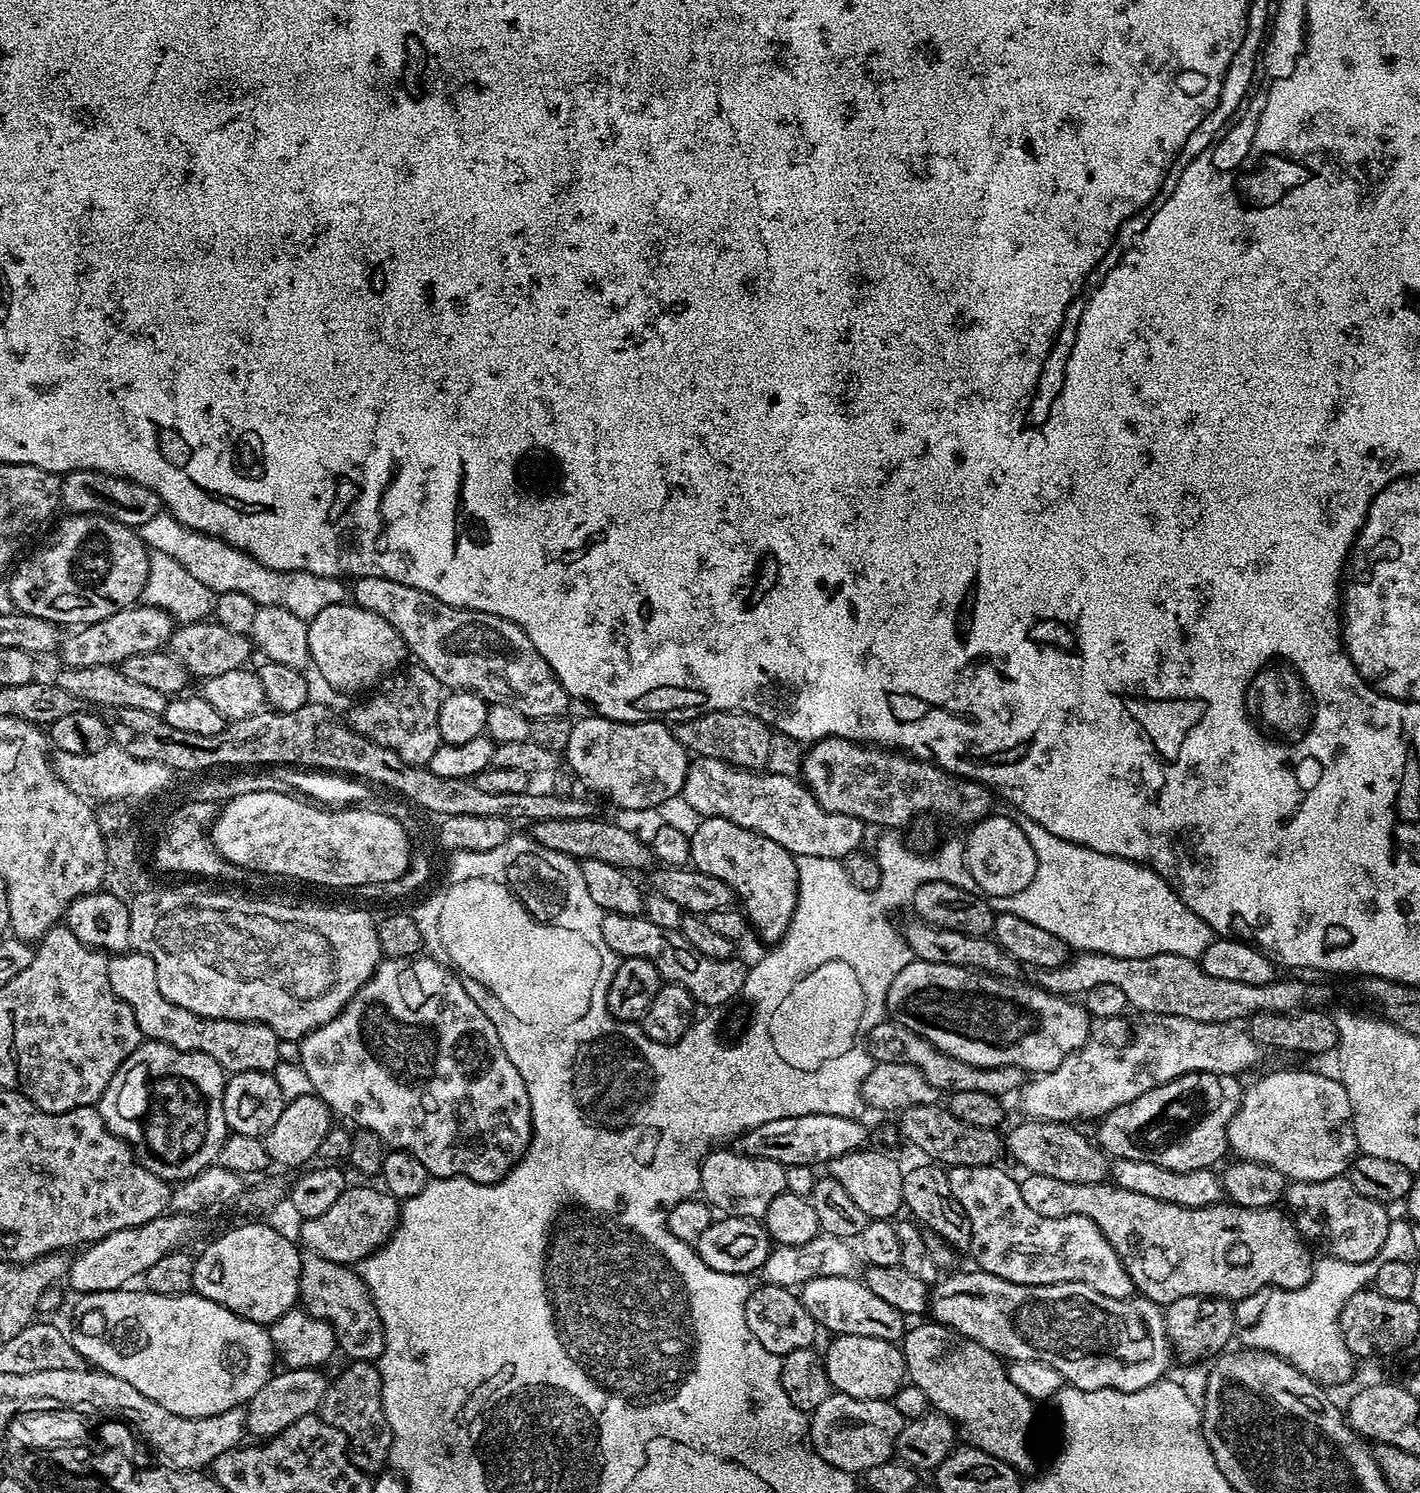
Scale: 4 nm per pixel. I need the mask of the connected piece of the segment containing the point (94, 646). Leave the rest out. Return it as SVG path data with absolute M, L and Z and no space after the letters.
M140 602L126 610L118 610L118 614L110 614L110 618L102 618L102 622L81 627L72 637L65 639L58 649L58 656L70 668L82 666L102 666L110 664L118 666L121 661L134 654L159 652L172 637L174 619L171 614Z

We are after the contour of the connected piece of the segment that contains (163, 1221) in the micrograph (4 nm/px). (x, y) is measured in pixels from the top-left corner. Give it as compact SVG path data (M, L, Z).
M165 1214L154 1218L150 1222L146 1222L142 1226L134 1226L126 1230L118 1230L114 1234L110 1234L106 1238L96 1240L94 1243L87 1245L79 1253L81 1254L77 1260L73 1259L68 1265L67 1283L72 1283L72 1288L79 1294L91 1294L93 1292L118 1292L121 1291L132 1279L143 1277L146 1270L150 1270L150 1266L154 1266L154 1262L158 1262L158 1258L162 1258L167 1252L175 1251L181 1247L180 1244L192 1231L195 1230L196 1224L191 1215L188 1214Z

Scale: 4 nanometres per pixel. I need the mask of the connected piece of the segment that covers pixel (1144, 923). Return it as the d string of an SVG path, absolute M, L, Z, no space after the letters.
M1025 819L1022 825L1037 858L1037 876L1021 893L1012 897L992 898L990 903L993 912L1018 914L1018 918L1026 918L1026 922L1034 922L1034 926L1042 926L1042 930L1058 934L1058 938L1068 943L1069 949L1101 952L1118 958L1150 958L1154 954L1178 954L1182 958L1199 961L1206 946L1212 944L1214 933L1210 925L1198 918L1194 910L1187 908L1181 902L1180 895L1151 868L1058 838L1050 834L1050 830L1030 819Z

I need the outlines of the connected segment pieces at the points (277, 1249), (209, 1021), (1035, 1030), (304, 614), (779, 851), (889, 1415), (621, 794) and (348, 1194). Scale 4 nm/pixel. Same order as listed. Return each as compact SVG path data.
M240 1224L229 1230L225 1236L217 1238L204 1248L204 1253L196 1256L194 1266L195 1295L204 1296L210 1302L220 1304L226 1310L238 1314L256 1324L272 1325L282 1314L297 1307L300 1294L300 1258L302 1252L296 1249L282 1233L268 1224Z
M129 950L113 955L108 961L108 973L110 974L110 990L114 990L114 994L118 994L118 998L122 998L122 1002L126 1002L126 1006L130 1006L130 1010L134 1010L134 1018L140 1027L141 1037L176 1048L180 1052L201 1052L206 1054L210 1058L214 1058L214 1062L218 1062L218 1066L228 1074L238 1072L273 1073L276 1065L280 1063L278 1046L281 1039L274 1030L270 1030L270 1026L259 1024L257 1020L206 1018L186 1010L174 1002L170 1002L170 998L166 998L162 994L162 990L158 990L154 958L150 958L146 953Z
M913 958L894 978L886 1012L962 1062L983 1068L1018 1066L1028 1074L1049 1072L1088 1041L1093 1017L1083 1003L1016 982L975 968Z
M162 510L154 514L154 518L142 522L138 535L151 551L164 552L174 558L191 576L208 586L215 594L245 594L254 599L258 606L282 606L306 621L313 620L326 606L345 603L348 598L347 586L345 588L345 583L337 577L314 575L304 571L270 570L240 549L230 547L224 540L214 539L179 524L167 510Z
M709 816L699 821L696 833L691 833L691 863L699 871L722 878L738 897L748 923L768 946L780 943L788 932L796 901L800 899L796 857L778 842L770 842L762 834L754 834L742 826L734 826L726 818Z
M834 1392L810 1414L810 1439L816 1453L843 1472L865 1474L871 1467L893 1459L906 1421L895 1403L863 1400Z
M591 715L573 723L566 753L566 764L586 787L601 792L628 812L656 808L683 793L690 753L678 742L671 727L660 724L664 722L656 718L629 722Z
M345 1188L342 1198L330 1206L330 1210L301 1223L300 1236L307 1249L317 1252L332 1262L359 1265L372 1253L384 1247L396 1233L400 1223L401 1205L386 1190L376 1188Z

